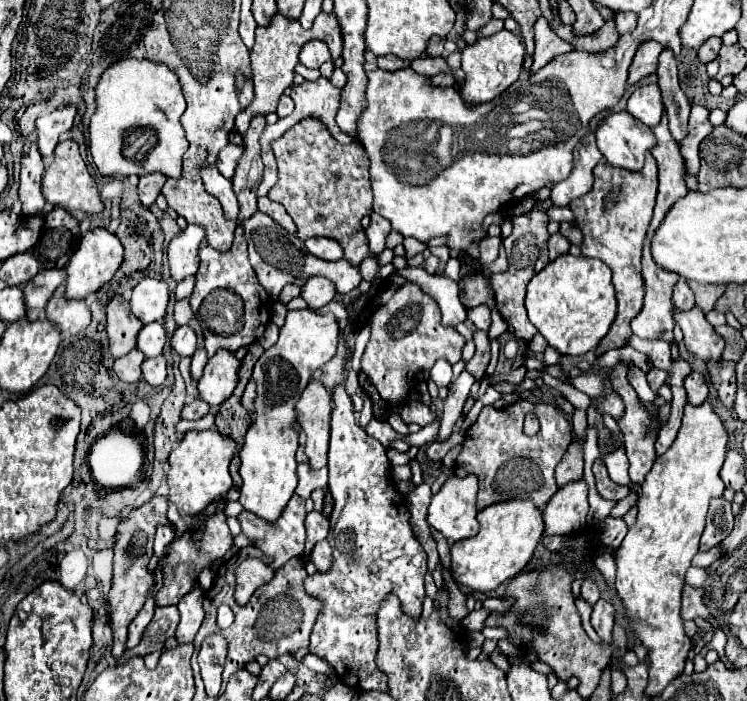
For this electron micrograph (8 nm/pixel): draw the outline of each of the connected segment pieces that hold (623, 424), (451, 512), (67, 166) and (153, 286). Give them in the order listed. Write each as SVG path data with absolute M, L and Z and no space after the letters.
M625 362L615 366L615 370L611 374L611 382L613 382L613 390L617 390L617 394L621 394L623 402L625 402L625 416L619 422L619 428L625 436L625 448L627 448L627 456L629 456L629 464L631 464L629 466L629 476L631 476L633 482L641 484L641 480L645 480L645 474L651 470L651 466L655 462L655 448L653 446L655 446L657 436L655 436L653 428L657 428L657 424L655 424L655 418L641 406L637 394L629 386L629 382L627 382L627 364Z
M469 474L465 478L457 478L457 476L449 476L447 482L441 486L441 490L433 496L431 504L429 504L429 514L427 514L427 522L441 532L449 542L459 542L465 538L471 538L479 532L479 524L477 524L477 508L475 508L475 498L479 490L479 480L477 476Z
M73 140L59 142L55 148L55 160L45 170L43 176L43 196L51 206L61 206L67 212L83 212L83 214L99 214L103 210L103 202L99 198L99 190L95 180L91 178L81 154L79 146Z
M143 278L135 288L131 296L131 312L143 322L163 322L165 310L169 302L169 288L163 280L155 278Z

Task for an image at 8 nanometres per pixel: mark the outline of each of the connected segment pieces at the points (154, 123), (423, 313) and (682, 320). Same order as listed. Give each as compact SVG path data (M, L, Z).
M125 58L103 72L95 94L97 110L89 124L89 152L103 176L147 176L161 172L167 178L181 178L187 138L179 118L187 102L175 72L151 60Z
M403 284L393 298L373 314L371 338L361 358L361 368L367 380L377 388L379 396L391 406L401 406L413 388L415 376L421 370L431 370L439 358L461 358L465 338L455 328L441 326L439 306L417 284Z
M691 308L689 312L683 314L673 314L675 322L679 324L679 328L685 334L685 346L687 350L701 358L703 362L721 360L723 348L725 348L725 340L713 330L713 326L705 320L705 314L697 308Z

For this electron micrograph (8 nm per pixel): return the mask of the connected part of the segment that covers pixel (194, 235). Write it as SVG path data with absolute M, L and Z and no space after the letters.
M189 224L179 236L175 236L169 242L167 248L167 260L169 260L169 270L171 270L171 278L175 282L181 282L189 276L195 276L199 270L199 244L203 242L203 232L201 228Z

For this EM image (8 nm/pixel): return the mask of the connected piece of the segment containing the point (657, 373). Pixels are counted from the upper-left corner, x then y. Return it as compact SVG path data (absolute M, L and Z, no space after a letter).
M651 368L647 372L647 382L649 382L649 386L651 386L653 392L659 392L659 388L665 384L665 378L667 378L667 372L659 370L659 368Z

